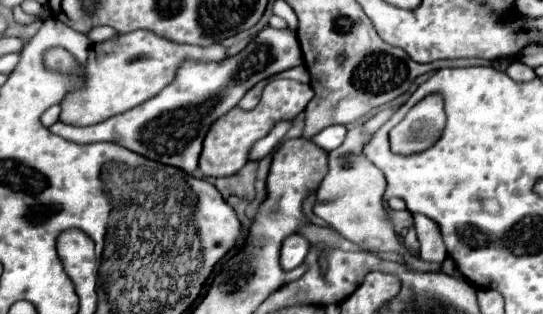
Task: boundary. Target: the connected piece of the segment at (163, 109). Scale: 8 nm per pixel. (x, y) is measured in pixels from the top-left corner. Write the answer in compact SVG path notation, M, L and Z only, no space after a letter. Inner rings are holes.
M266 26L240 54L230 56L222 62L184 60L176 70L176 78L170 86L166 86L158 96L124 114L112 116L100 124L84 128L54 122L48 130L80 144L108 140L156 162L164 162L182 168L188 174L194 174L198 168L198 156L208 126L216 118L226 114L230 108L234 108L240 98L260 80L304 64L298 44L300 42L292 30L274 30Z

